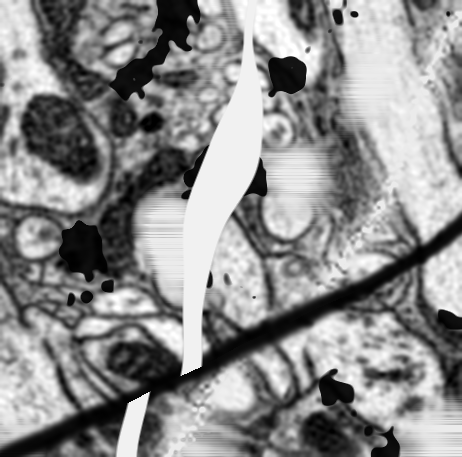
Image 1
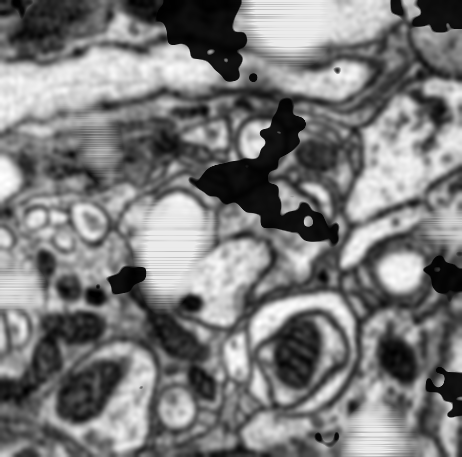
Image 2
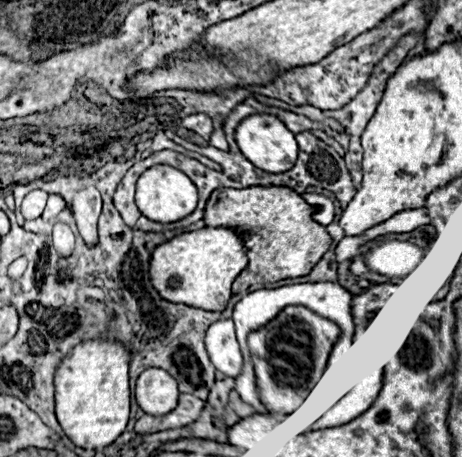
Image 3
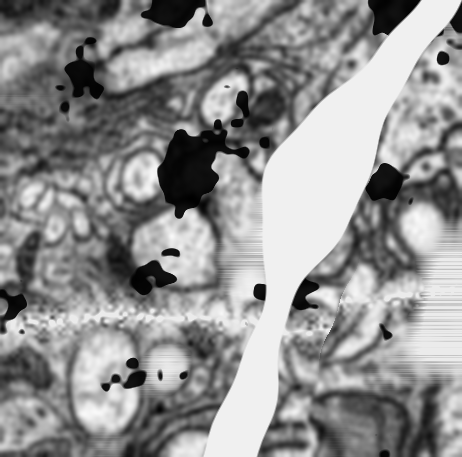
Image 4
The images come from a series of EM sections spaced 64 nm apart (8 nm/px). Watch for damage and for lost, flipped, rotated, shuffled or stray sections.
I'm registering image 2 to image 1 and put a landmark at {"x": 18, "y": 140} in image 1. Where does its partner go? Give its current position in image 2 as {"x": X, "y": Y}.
{"x": 91, "y": 430}

